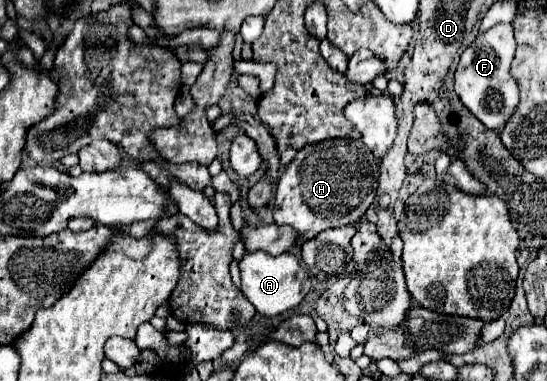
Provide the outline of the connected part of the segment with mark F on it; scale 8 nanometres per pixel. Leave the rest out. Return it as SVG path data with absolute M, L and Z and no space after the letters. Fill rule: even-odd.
M497 24L485 34L479 34L475 42L461 54L455 70L455 92L461 102L477 116L489 130L501 132L507 120L517 112L519 86L511 76L511 62L515 56L515 36L511 24Z

